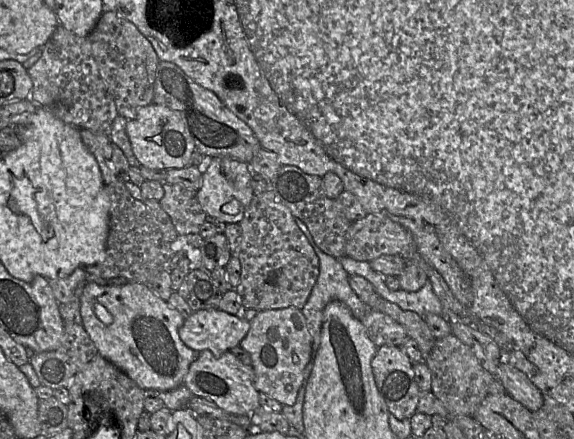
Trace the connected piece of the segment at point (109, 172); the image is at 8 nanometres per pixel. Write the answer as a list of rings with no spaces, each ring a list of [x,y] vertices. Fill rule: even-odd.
[[[80,129],[80,136],[84,145],[94,155],[99,165],[105,185],[116,179],[116,169],[112,161],[112,141],[107,134],[95,133],[92,130]]]

